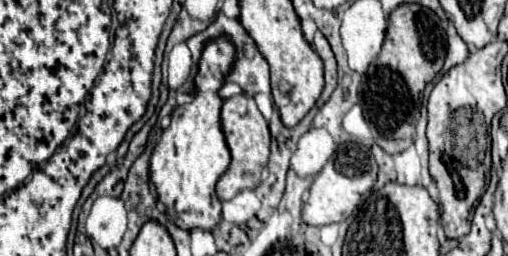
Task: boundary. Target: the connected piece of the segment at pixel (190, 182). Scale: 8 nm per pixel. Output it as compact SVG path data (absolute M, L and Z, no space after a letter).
M227 35L217 37L217 39L213 39L205 45L201 61L199 61L199 73L195 77L195 85L197 85L195 99L173 111L171 125L163 131L161 141L153 149L153 155L151 155L151 161L149 161L149 179L155 187L157 199L165 205L165 211L169 213L171 221L185 231L191 231L193 227L201 227L203 231L213 231L221 221L221 201L215 193L215 183L219 181L219 177L229 167L231 153L227 149L225 135L221 131L221 105L223 103L221 103L217 93L219 93L221 85L225 83L225 75L231 69L233 61L235 61L235 49L233 49Z

